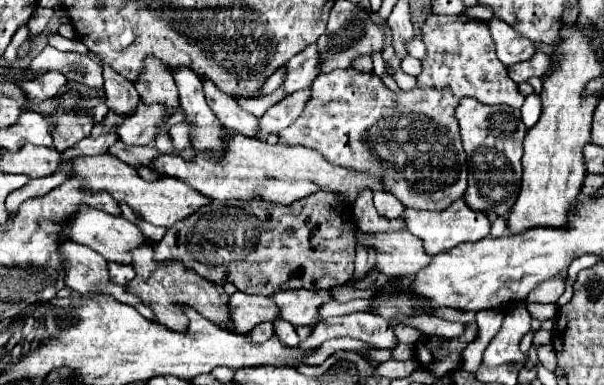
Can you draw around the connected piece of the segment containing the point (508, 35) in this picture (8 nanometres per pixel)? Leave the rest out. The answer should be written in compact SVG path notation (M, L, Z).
M493 17L485 21L489 25L491 37L497 45L497 57L503 61L503 65L513 65L517 61L527 61L537 49L529 39L523 39L517 35L509 25L501 25L505 21Z

